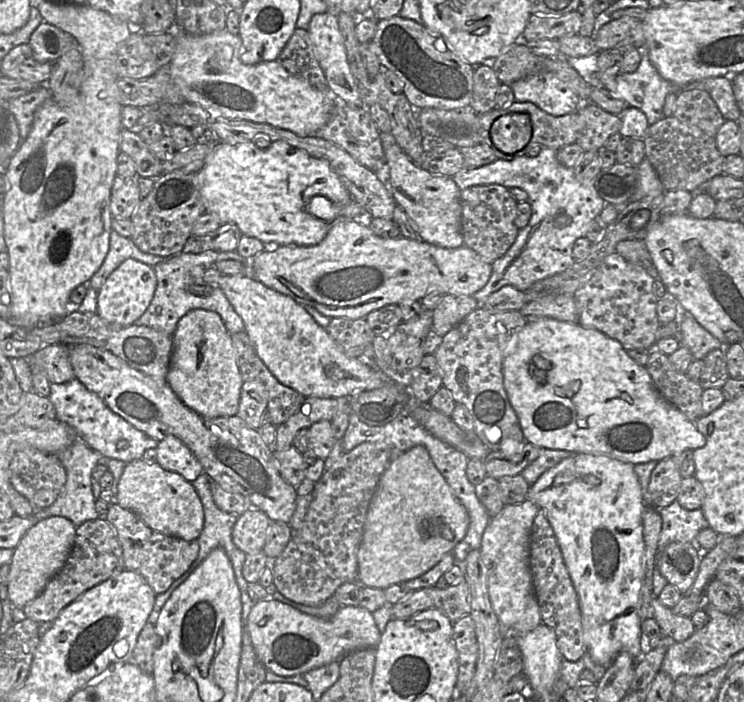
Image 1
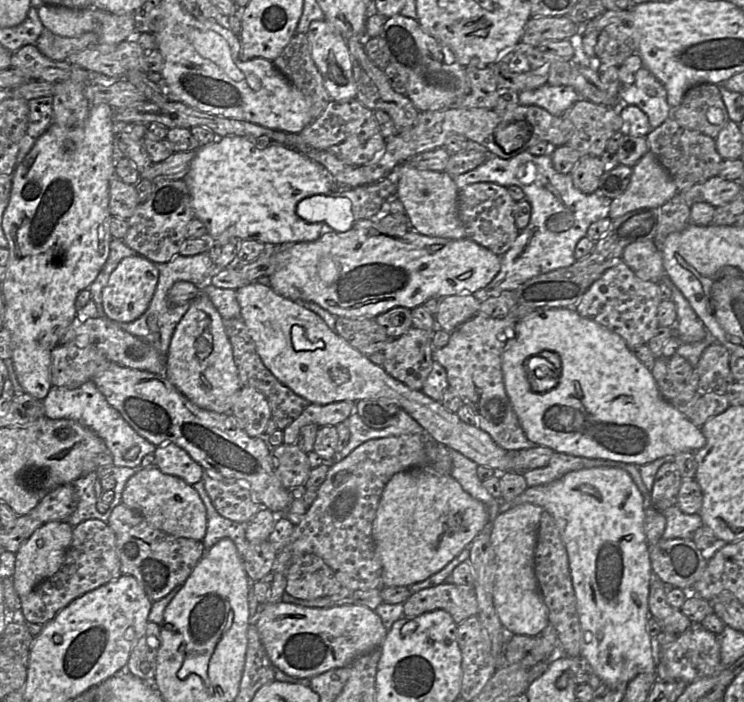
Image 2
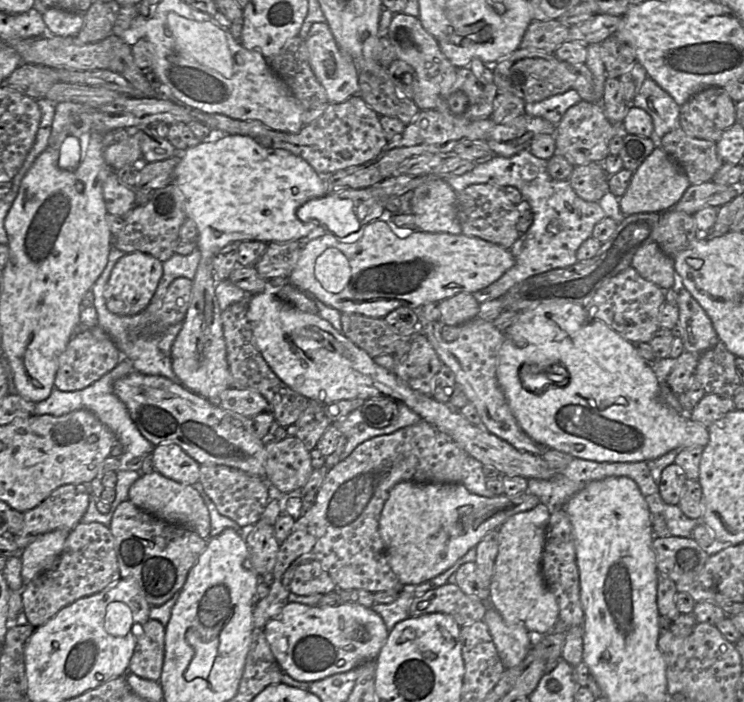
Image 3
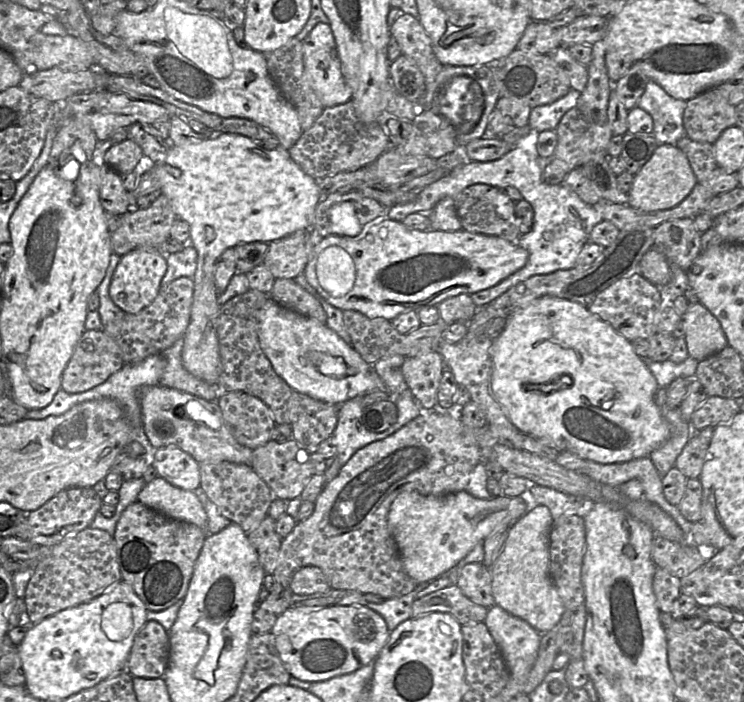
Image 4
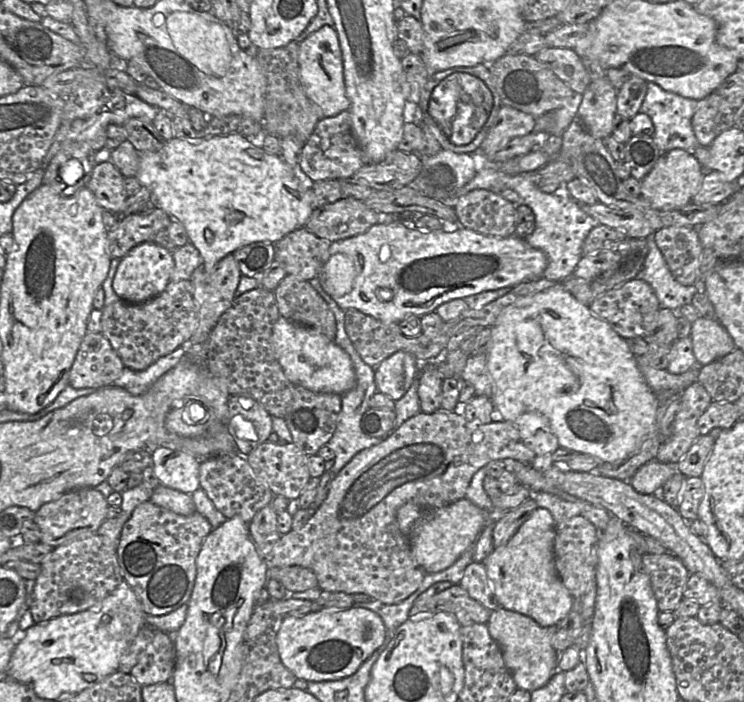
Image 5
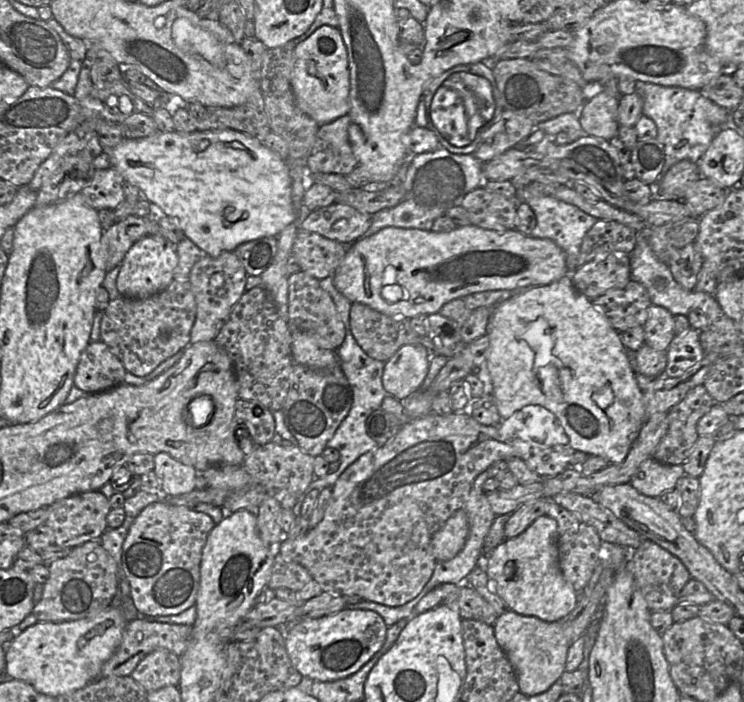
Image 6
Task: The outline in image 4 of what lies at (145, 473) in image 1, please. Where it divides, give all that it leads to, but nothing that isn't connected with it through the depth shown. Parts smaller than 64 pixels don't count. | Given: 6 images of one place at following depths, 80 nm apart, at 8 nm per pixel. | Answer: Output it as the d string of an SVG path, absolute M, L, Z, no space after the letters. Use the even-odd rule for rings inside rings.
M157 476L144 485L138 502L169 518L207 530L208 517L195 492L178 488L162 477Z

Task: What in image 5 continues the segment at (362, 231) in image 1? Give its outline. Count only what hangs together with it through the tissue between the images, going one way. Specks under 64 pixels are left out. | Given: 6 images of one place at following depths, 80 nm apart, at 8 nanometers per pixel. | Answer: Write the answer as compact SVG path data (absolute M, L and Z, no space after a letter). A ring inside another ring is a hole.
M380 213L380 223L366 232L331 242L329 254L316 277L325 293L343 309L356 309L384 323L399 323L410 315L423 316L453 299L464 299L484 291L515 287L543 277L548 261L546 255L528 245L517 235L506 238L483 235L459 227L452 232L425 232L411 226L411 217Z

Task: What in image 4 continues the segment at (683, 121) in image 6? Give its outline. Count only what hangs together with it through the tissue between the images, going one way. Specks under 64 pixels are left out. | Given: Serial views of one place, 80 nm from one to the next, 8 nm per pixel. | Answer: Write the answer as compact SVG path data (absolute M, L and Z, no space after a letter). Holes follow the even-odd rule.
M652 80L646 84L645 91L637 106L646 111L653 119L653 137L658 145L668 144L675 146L677 142L687 136L683 125L683 114L687 101L671 97L660 85Z

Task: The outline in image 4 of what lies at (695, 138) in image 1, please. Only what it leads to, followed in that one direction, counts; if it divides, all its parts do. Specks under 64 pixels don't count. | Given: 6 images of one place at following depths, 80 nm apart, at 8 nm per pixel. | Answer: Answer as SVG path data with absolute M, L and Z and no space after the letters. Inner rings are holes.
M685 136L677 142L676 147L687 156L698 183L706 180L717 168L713 144L696 142Z

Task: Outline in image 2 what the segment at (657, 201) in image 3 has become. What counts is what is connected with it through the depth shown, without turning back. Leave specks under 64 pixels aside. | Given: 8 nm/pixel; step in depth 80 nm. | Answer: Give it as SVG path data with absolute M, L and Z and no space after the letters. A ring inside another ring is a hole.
M648 151L633 167L627 189L611 201L608 218L614 220L643 208L660 208L678 193L669 173Z

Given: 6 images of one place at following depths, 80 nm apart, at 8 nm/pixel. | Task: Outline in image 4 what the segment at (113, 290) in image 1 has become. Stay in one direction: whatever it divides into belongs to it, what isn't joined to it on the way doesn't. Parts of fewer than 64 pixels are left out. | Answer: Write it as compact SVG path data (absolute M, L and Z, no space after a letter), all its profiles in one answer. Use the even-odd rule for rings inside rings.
M136 248L120 258L109 285L109 296L123 311L137 313L150 305L159 294L166 271L166 255L157 249Z

